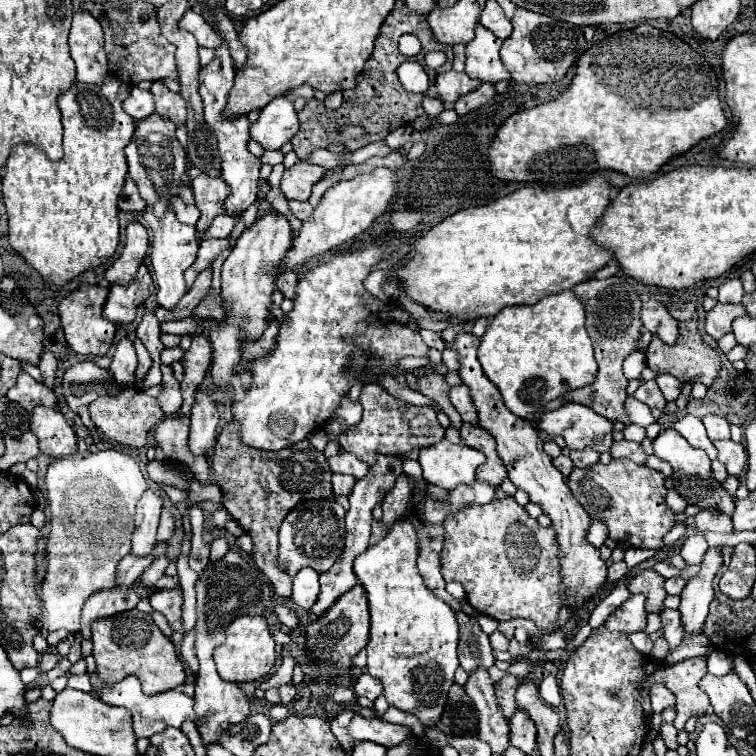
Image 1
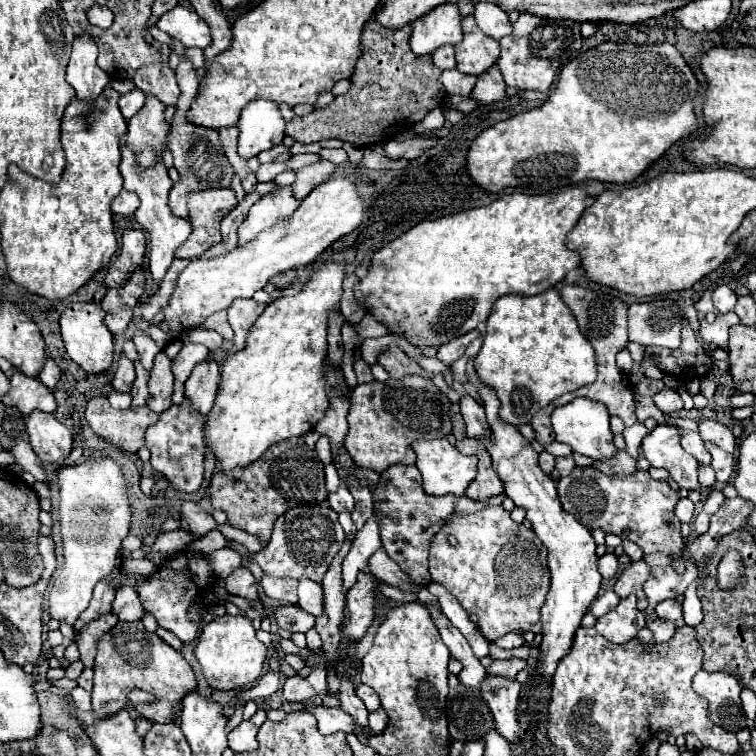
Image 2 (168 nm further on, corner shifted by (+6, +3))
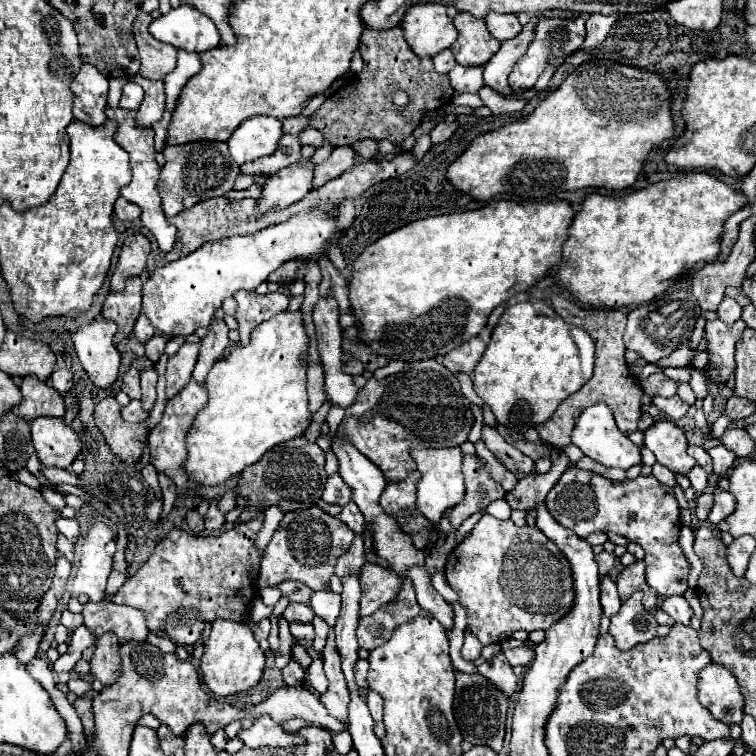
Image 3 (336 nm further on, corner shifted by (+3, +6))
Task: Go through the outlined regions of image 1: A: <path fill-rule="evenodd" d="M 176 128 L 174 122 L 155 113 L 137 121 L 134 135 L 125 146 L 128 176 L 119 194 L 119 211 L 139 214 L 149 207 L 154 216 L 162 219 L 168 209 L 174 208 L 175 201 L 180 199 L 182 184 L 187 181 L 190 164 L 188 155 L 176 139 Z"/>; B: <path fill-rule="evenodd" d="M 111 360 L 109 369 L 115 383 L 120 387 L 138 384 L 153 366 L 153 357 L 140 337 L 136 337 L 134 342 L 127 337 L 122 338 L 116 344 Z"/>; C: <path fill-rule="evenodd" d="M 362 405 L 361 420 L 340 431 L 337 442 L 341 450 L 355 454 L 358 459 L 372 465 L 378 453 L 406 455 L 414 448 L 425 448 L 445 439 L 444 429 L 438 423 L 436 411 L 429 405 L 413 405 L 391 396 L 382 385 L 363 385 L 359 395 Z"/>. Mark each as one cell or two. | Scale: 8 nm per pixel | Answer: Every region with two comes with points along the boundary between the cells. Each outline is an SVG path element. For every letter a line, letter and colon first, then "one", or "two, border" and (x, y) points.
A: two, border (128, 176), (135, 183), (139, 196), (147, 206)
B: two, border (133, 342), (136, 354), (134, 377), (138, 381)
C: one

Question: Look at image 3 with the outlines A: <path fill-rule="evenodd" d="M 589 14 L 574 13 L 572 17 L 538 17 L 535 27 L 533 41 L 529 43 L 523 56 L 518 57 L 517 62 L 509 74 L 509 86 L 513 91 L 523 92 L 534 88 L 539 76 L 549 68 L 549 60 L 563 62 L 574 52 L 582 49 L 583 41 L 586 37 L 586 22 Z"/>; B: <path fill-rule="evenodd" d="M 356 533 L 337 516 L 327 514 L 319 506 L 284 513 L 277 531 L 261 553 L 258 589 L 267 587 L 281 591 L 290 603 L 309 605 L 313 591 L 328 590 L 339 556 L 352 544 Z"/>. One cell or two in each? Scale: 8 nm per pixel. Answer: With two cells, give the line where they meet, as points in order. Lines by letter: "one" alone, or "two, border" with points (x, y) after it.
A: one
B: two, border (271, 586), (284, 579), (296, 579), (304, 583), (312, 591)

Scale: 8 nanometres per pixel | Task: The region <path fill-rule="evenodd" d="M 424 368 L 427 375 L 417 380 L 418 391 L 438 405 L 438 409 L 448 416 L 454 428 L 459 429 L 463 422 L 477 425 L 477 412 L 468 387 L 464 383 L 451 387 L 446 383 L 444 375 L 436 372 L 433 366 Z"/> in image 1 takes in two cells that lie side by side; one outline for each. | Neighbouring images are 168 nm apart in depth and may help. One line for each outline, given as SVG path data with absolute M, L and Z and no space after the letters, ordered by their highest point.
M425 366L427 375L420 377L418 381L418 391L433 403L438 405L438 409L442 410L448 416L451 425L459 429L462 427L463 421L450 403L449 391L451 386L446 383L444 375L435 371L433 366Z
M464 383L450 388L449 399L454 409L460 414L463 422L468 422L472 425L478 424L476 408L473 406L469 389Z

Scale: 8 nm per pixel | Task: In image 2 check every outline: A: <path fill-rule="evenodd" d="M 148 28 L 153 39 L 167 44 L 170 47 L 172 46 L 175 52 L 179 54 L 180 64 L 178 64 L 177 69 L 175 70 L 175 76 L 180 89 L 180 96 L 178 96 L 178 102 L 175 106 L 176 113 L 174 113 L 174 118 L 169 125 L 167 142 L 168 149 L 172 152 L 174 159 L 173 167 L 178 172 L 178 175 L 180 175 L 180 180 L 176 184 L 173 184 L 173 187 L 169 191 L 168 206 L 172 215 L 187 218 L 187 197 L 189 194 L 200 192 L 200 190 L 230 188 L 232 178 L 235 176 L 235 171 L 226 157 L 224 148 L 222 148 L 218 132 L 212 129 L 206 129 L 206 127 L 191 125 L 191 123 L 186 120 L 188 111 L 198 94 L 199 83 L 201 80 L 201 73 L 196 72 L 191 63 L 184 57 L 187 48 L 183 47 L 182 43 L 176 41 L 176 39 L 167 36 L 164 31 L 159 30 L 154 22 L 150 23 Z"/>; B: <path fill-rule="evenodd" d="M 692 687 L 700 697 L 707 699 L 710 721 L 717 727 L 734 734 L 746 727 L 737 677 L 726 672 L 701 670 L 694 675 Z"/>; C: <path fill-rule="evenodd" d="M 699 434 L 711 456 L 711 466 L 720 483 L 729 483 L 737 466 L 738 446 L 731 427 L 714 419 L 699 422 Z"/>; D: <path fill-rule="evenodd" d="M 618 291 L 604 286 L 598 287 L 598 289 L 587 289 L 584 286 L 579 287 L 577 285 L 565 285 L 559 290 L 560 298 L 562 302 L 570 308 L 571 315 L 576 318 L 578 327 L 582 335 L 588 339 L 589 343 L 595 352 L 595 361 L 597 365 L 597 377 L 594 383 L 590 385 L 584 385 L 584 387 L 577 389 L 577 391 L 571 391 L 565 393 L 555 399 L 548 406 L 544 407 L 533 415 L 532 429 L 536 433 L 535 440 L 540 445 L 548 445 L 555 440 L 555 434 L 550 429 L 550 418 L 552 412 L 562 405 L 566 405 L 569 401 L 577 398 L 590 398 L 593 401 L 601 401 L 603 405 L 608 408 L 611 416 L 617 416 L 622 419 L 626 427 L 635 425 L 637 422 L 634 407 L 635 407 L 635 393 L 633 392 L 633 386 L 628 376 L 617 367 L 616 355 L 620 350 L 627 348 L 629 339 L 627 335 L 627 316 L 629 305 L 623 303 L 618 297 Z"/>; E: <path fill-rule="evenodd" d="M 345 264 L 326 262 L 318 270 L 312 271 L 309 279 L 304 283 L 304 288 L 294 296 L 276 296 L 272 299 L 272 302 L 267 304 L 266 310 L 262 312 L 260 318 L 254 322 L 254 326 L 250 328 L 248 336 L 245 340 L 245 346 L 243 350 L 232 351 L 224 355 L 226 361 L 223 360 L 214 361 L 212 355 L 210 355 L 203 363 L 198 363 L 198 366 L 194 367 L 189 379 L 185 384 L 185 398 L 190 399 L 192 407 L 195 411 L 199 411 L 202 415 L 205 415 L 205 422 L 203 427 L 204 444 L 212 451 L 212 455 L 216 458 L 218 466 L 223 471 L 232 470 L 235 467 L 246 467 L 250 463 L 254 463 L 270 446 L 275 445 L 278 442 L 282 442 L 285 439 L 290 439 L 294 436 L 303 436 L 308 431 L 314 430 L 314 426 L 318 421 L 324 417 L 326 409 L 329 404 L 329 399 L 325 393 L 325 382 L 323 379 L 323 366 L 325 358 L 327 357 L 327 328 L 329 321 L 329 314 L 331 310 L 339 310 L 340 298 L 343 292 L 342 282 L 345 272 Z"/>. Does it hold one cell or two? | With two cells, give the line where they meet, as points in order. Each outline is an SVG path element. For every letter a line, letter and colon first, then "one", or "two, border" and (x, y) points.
A: one
B: one
C: two, border (705, 442), (715, 443), (722, 449), (735, 454)
D: one
E: two, border (220, 363), (219, 380), (215, 396), (212, 406), (205, 416)

